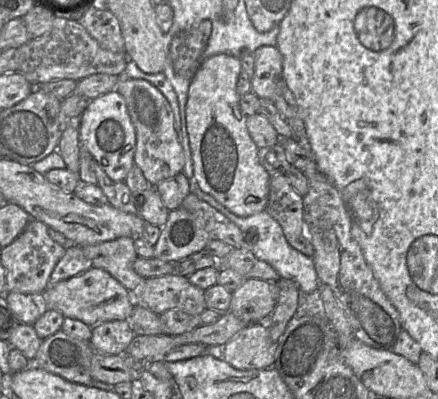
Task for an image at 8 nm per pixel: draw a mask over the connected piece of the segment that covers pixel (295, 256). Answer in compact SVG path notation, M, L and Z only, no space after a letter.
M190 179L189 183L192 193L226 216L242 231L246 239L246 249L257 259L272 266L280 278L293 280L302 294L313 293L318 290L320 281L315 271L312 258L305 256L290 246L281 226L266 210L247 217L237 216L219 203L213 196L204 192L196 183L195 179Z

